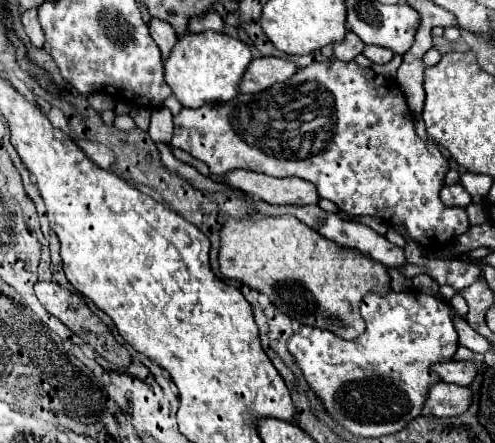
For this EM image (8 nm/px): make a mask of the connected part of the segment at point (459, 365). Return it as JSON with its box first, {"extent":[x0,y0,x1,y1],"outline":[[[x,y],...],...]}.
{"extent":[433,360,477,386],"outline":[[[449,360],[443,364],[435,364],[433,370],[439,374],[439,378],[443,382],[451,382],[451,384],[459,384],[459,386],[469,386],[477,376],[475,362]]]}

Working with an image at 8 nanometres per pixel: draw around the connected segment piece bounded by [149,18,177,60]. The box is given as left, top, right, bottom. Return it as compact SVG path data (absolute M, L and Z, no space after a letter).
M151 18L149 28L151 28L151 36L157 42L157 46L161 48L161 56L165 60L169 56L173 44L177 42L177 34L173 32L171 24L165 24L163 20L157 20L157 18Z

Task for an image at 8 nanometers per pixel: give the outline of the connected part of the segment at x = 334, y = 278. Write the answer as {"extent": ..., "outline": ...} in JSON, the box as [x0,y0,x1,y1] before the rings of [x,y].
{"extent":[221,216,391,340],"outline":[[[279,216],[279,218],[259,218],[259,220],[227,220],[221,228],[221,274],[225,278],[237,280],[247,284],[261,294],[269,296],[273,306],[277,306],[289,318],[313,326],[313,328],[327,328],[345,340],[357,338],[365,332],[365,322],[359,314],[359,304],[369,292],[377,292],[377,296],[385,296],[391,290],[391,278],[387,268],[379,262],[373,262],[367,256],[361,256],[355,250],[339,248],[335,242],[323,238],[313,228],[301,224],[293,216]]]}

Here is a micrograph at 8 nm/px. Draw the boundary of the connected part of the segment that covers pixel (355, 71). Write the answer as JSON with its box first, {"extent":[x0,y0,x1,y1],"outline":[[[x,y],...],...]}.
{"extent":[171,58,471,250],"outline":[[[337,58],[313,62],[299,68],[287,82],[273,84],[265,92],[239,94],[237,100],[227,100],[225,104],[183,108],[173,116],[173,124],[175,134],[171,144],[205,162],[211,174],[229,174],[241,168],[249,172],[273,170],[269,176],[275,178],[303,178],[313,182],[319,196],[337,204],[341,212],[349,216],[377,216],[389,226],[403,228],[425,250],[443,248],[471,226],[465,208],[441,204],[439,190],[443,188],[449,162],[437,144],[417,136],[399,84],[355,62],[341,62]]]}

